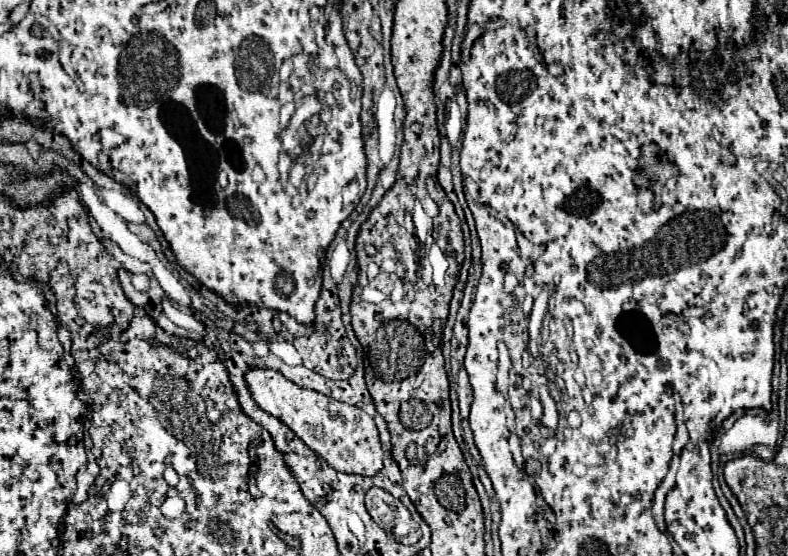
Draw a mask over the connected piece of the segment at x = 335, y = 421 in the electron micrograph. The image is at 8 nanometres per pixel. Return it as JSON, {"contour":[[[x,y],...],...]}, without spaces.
{"contour":[[[251,367],[245,373],[245,381],[253,401],[263,411],[267,411],[269,415],[281,419],[287,427],[291,427],[295,435],[301,437],[305,445],[313,449],[321,459],[325,459],[331,467],[359,475],[375,475],[381,469],[383,451],[379,443],[379,433],[373,417],[369,417],[363,409],[339,403],[313,389],[303,389],[293,381],[285,379],[275,369]]]}

